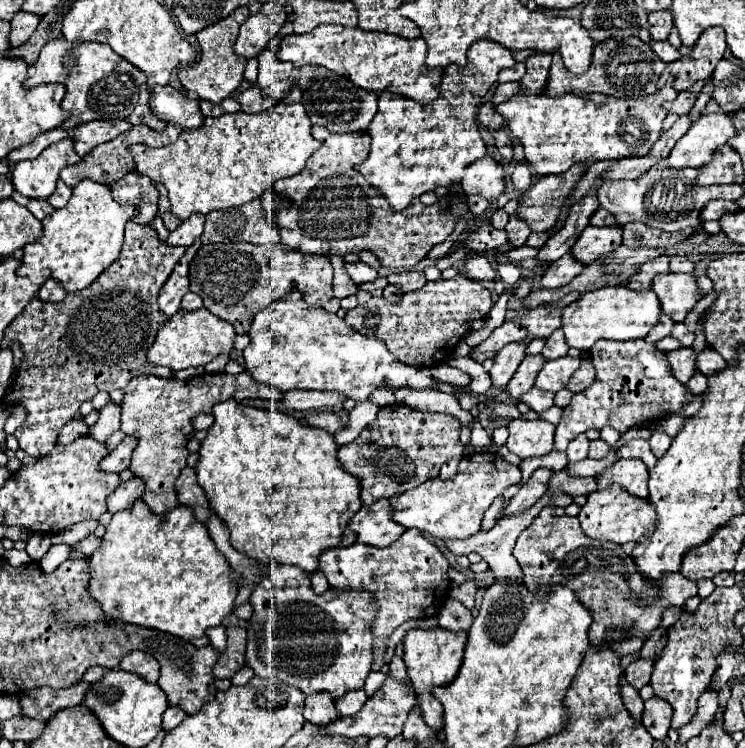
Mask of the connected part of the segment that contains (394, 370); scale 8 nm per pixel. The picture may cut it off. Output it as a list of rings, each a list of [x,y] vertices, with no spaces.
[[[300,292],[288,294],[286,298],[274,302],[266,310],[258,312],[252,318],[250,326],[250,346],[244,350],[244,360],[246,360],[246,370],[258,380],[266,382],[270,386],[276,386],[282,392],[288,390],[330,390],[330,392],[340,392],[346,394],[352,400],[366,400],[376,388],[414,388],[414,390],[424,390],[424,388],[436,388],[446,394],[454,394],[456,386],[448,382],[436,382],[432,374],[428,374],[428,368],[418,368],[418,366],[404,366],[400,360],[396,360],[384,342],[376,338],[364,338],[358,330],[350,328],[344,320],[340,320],[336,314],[326,312],[324,308],[316,306],[312,310],[302,298]]]

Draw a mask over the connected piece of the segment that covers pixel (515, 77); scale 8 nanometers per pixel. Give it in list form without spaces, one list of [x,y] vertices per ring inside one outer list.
[[[520,62],[520,64],[512,66],[512,68],[502,70],[502,72],[498,74],[498,82],[500,82],[500,84],[502,84],[502,82],[518,82],[524,74],[526,74],[526,66]]]

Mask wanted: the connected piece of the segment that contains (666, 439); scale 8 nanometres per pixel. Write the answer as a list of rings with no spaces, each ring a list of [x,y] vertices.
[[[656,430],[656,432],[652,434],[652,438],[650,438],[650,446],[652,446],[654,456],[656,456],[656,458],[662,458],[664,452],[670,448],[670,442],[672,442],[672,438],[670,438],[666,432]]]

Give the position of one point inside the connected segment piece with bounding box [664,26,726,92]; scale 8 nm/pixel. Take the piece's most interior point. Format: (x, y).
(698, 65)

